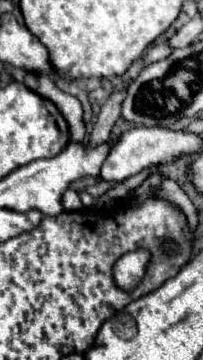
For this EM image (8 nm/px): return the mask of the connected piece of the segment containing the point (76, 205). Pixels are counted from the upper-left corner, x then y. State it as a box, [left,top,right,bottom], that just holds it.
[63,188,83,212]

